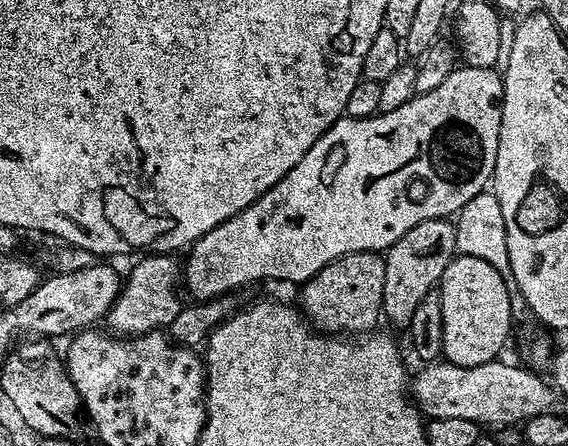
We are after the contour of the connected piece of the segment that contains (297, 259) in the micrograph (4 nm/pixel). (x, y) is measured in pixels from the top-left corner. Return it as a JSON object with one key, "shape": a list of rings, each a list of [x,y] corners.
{"shape":[[[457,67],[452,70],[451,75],[445,81],[438,83],[438,87],[434,87],[434,91],[417,93],[415,97],[402,103],[402,107],[397,107],[394,111],[379,112],[376,116],[366,119],[341,117],[327,129],[322,135],[322,139],[318,139],[318,143],[314,143],[314,147],[310,147],[310,151],[306,151],[306,155],[302,155],[300,162],[291,171],[282,175],[282,179],[278,179],[278,183],[274,183],[274,187],[270,187],[270,191],[263,193],[258,200],[250,203],[250,207],[246,207],[238,215],[226,219],[226,223],[214,227],[214,231],[206,231],[206,235],[202,235],[191,245],[186,253],[188,262],[185,260],[182,265],[182,285],[187,296],[189,298],[192,296],[193,302],[208,301],[212,297],[231,294],[236,291],[232,289],[240,289],[243,285],[252,285],[255,281],[297,281],[297,283],[303,283],[314,275],[318,275],[318,271],[322,271],[322,267],[334,263],[334,259],[338,259],[342,255],[386,251],[394,243],[398,243],[398,239],[402,239],[402,235],[406,235],[406,231],[410,231],[410,227],[418,227],[418,223],[426,223],[430,219],[438,219],[439,217],[448,219],[458,214],[461,209],[466,207],[466,203],[469,203],[470,199],[474,199],[476,195],[489,188],[498,159],[500,103],[503,100],[504,78],[496,72],[495,68]]]}

